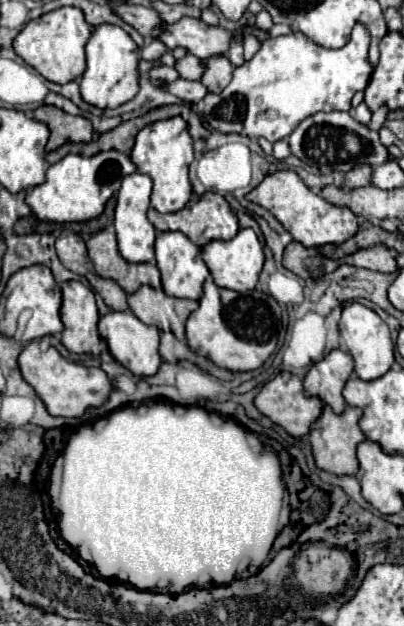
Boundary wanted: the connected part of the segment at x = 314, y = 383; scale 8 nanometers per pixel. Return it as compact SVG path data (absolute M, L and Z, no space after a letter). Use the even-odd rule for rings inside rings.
M333 349L321 361L317 361L303 379L305 393L319 397L333 409L335 415L345 411L345 399L341 395L347 379L353 375L353 359L341 349Z

